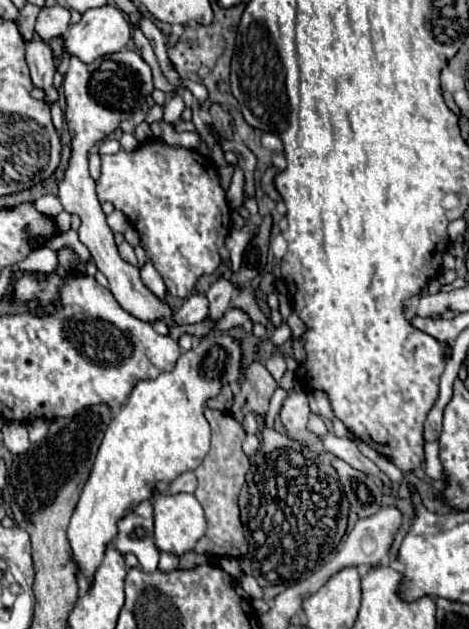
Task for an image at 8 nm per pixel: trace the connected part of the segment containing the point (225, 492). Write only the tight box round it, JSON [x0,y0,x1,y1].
[195,409,249,557]

